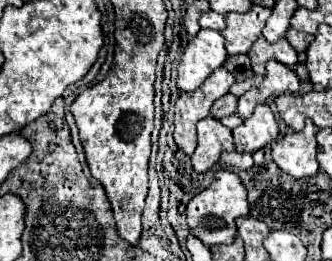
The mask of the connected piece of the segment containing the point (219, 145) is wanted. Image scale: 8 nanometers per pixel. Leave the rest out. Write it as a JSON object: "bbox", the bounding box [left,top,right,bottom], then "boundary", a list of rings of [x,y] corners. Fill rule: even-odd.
{"bbox":[191,117,233,173],"boundary":[[[205,117],[197,123],[197,135],[199,135],[199,145],[195,153],[191,155],[193,169],[197,173],[209,171],[217,161],[223,151],[233,151],[233,135],[231,129],[221,125],[221,121],[213,117]]]}

